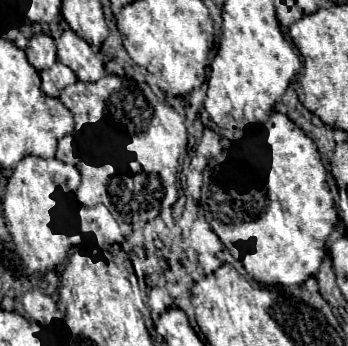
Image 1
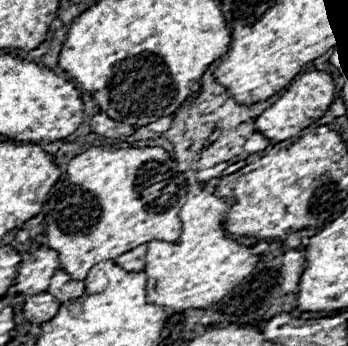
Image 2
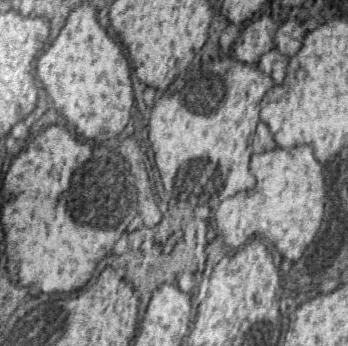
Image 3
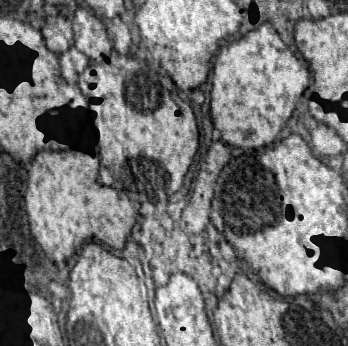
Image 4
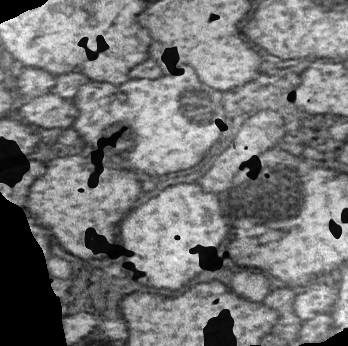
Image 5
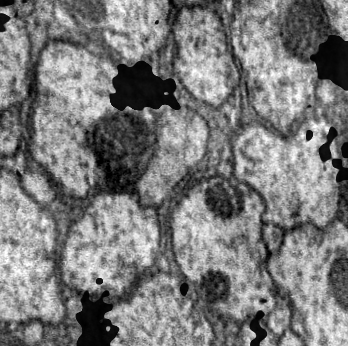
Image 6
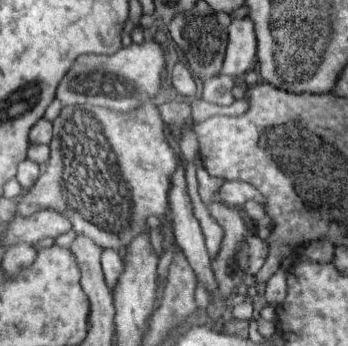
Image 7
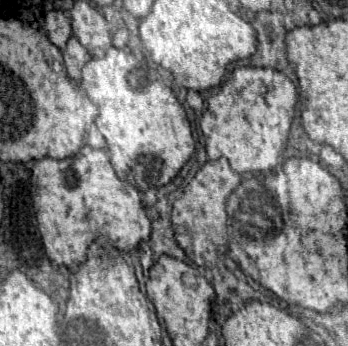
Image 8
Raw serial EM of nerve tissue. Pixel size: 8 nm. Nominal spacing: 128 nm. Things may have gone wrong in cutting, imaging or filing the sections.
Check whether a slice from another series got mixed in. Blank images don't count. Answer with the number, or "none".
7

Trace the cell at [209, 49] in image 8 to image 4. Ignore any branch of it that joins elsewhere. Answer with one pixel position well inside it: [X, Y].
[181, 25]

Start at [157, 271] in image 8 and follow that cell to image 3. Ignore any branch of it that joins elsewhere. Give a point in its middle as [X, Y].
[167, 317]

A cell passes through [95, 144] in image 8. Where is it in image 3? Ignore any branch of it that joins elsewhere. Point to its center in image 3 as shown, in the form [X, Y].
[263, 141]

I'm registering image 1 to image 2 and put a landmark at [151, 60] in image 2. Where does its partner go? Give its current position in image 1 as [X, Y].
[260, 212]

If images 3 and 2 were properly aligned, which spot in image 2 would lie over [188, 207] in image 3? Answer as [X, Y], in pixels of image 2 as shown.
[179, 167]

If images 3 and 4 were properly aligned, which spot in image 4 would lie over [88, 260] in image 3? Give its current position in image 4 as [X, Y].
[259, 260]

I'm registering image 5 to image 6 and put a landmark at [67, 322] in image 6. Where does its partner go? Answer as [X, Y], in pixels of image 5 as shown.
[117, 292]

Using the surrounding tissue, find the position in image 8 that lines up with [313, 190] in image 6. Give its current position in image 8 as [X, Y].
[58, 191]

